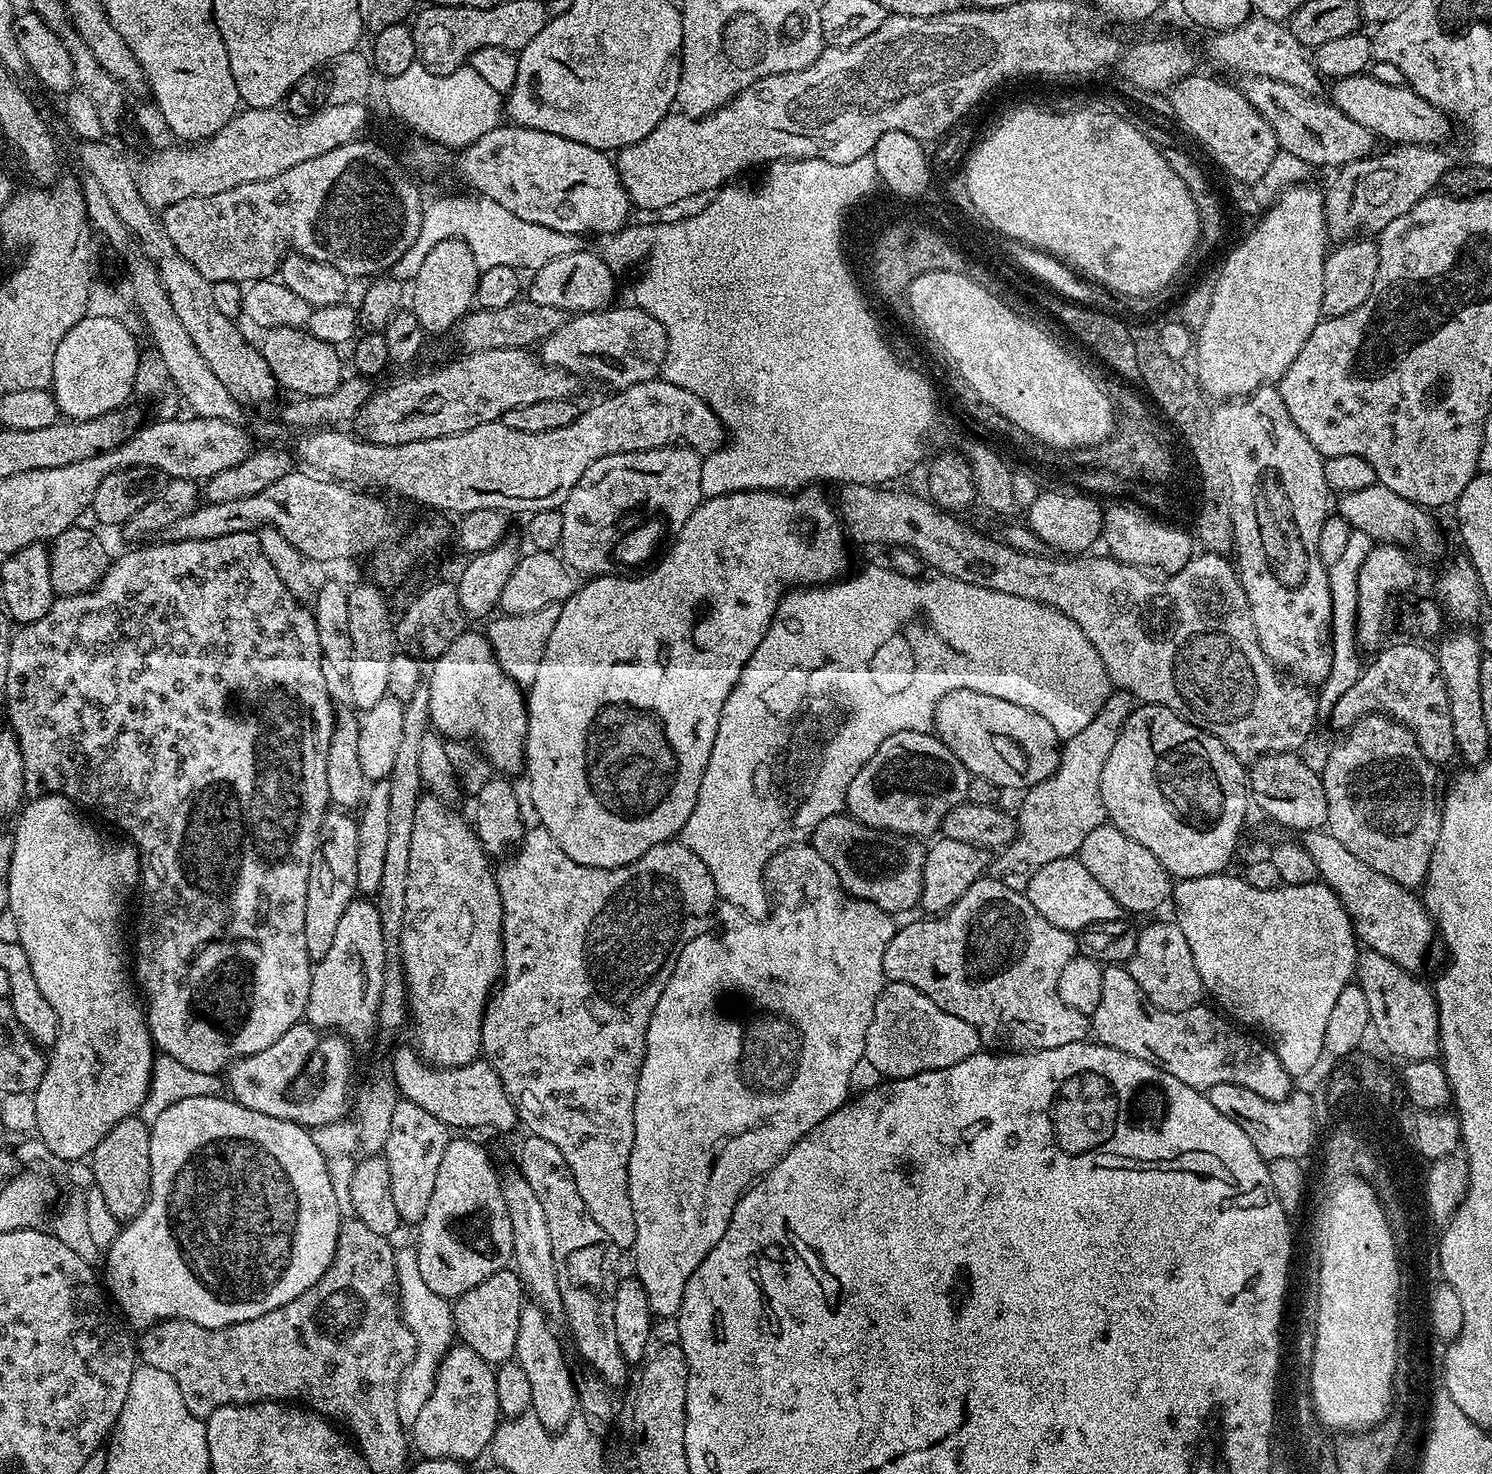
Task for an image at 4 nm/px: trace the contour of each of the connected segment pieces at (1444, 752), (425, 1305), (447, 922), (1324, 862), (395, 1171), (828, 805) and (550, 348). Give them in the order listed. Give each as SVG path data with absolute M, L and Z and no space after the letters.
M1392 642L1373 656L1376 657L1372 665L1368 664L1354 686L1338 699L1330 724L1339 730L1347 730L1369 713L1383 714L1405 724L1414 734L1424 757L1434 765L1443 766L1451 756L1457 755L1457 751L1446 686L1433 649L1423 648L1420 644Z
M415 1247L400 1248L396 1253L396 1277L400 1283L400 1315L406 1326L416 1339L416 1353L410 1366L400 1378L398 1386L398 1418L406 1426L411 1425L408 1412L416 1411L416 1400L426 1402L424 1396L430 1394L436 1385L436 1372L444 1356L454 1344L456 1327L452 1321L452 1304L449 1297L434 1294L426 1282L422 1282L422 1274L418 1274L418 1258Z
M421 795L416 813L414 814L414 834L410 842L410 874L406 886L406 910L404 911L404 930L400 934L400 955L404 965L404 974L408 981L408 995L410 997L410 1012L420 1023L420 1033L416 1036L415 1047L421 1060L432 1066L440 1068L461 1068L464 1064L471 1064L473 1060L481 1055L482 1049L480 1039L482 1038L482 1024L484 1013L487 1009L489 999L497 987L504 970L504 907L500 891L496 885L494 868L491 868L490 857L480 845L473 825L468 824L452 808L447 808L439 795Z
M1312 830L1305 836L1308 837L1303 838L1302 844L1312 855L1319 879L1335 892L1348 911L1359 943L1365 949L1390 958L1408 972L1419 973L1419 968L1424 964L1424 951L1432 936L1434 940L1434 921L1421 897L1415 891L1386 878L1386 874L1370 870L1366 862L1358 862L1358 858L1354 858L1354 854L1350 854L1350 850L1346 850L1346 846L1342 846L1338 838L1326 830Z
M397 1099L390 1121L390 1138L386 1138L386 1146L382 1155L390 1170L394 1206L398 1206L398 1214L405 1225L419 1225L420 1220L426 1214L426 1206L430 1206L430 1196L434 1194L434 1180L438 1178L438 1168L442 1166L442 1156L446 1154L449 1139L448 1125L443 1124L434 1114L430 1114L430 1110L422 1110L422 1106L409 1100Z
M889 566L864 568L860 576L851 576L831 584L801 586L789 591L781 600L776 619L768 627L768 633L762 638L762 642L758 642L758 650L754 650L750 662L746 662L734 690L730 690L730 698L726 698L726 706L722 706L718 734L714 738L714 750L710 752L710 762L702 778L694 814L690 814L686 826L679 834L682 843L694 850L694 854L698 854L702 862L706 862L716 883L717 897L723 903L739 908L746 916L764 918L770 911L766 869L773 854L792 844L805 843L823 820L841 815L848 803L850 782L854 782L858 770L862 770L862 766L866 766L866 762L874 758L874 750L878 750L878 746L882 746L882 742L886 742L890 734L898 734L898 730L929 731L936 719L936 703L946 694L954 690L976 690L978 694L1006 698L1006 702L1014 702L1014 706L1026 706L1026 710L1042 714L1042 718L1046 718L1046 722L1054 726L1061 741L1074 738L1074 734L1090 726L1090 722L1094 722L1094 714L1102 710L1110 695L1110 681L1102 666L1102 658L1098 658L1098 650L1090 646L1086 634L1082 634L1082 630L1078 630L1078 626L1066 614L1047 608L1036 600L1014 598L1014 594L986 590L982 586L967 584L952 576L937 575L936 580L903 576Z
M635 306L616 307L573 315L566 326L562 326L562 330L550 334L550 338L539 345L540 359L549 368L560 368L577 378L593 376L596 380L605 380L612 390L657 379L661 375L668 349L668 334L662 322Z

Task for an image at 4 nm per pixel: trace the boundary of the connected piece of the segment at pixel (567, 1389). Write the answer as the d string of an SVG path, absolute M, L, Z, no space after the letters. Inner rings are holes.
M535 1302L525 1303L518 1326L515 1361L526 1370L532 1395L531 1411L549 1430L562 1430L578 1412L576 1380L568 1369L568 1360L560 1349L560 1340L552 1333L553 1325Z

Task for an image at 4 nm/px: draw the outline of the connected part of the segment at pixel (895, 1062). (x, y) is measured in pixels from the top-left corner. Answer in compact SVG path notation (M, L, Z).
M888 982L874 1006L870 1030L866 1030L864 1059L878 1069L881 1077L901 1080L914 1074L954 1066L981 1051L981 1048L978 1030L974 1030L970 1022L962 1022L962 1018L946 1014L946 1010L930 1002L930 998L914 990L914 986Z

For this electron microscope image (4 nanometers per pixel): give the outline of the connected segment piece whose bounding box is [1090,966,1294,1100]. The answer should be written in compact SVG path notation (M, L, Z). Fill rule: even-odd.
M1108 966L1102 974L1102 998L1098 998L1098 1006L1090 1017L1090 1032L1099 1043L1122 1050L1130 1058L1142 1058L1142 1062L1174 1074L1178 1082L1186 1082L1191 1088L1206 1090L1230 1082L1271 1100L1281 1100L1294 1091L1294 1077L1282 1066L1272 1047L1263 1039L1247 1036L1252 1034L1225 1018L1215 1007L1204 1007L1164 1012L1145 1000L1127 967Z

